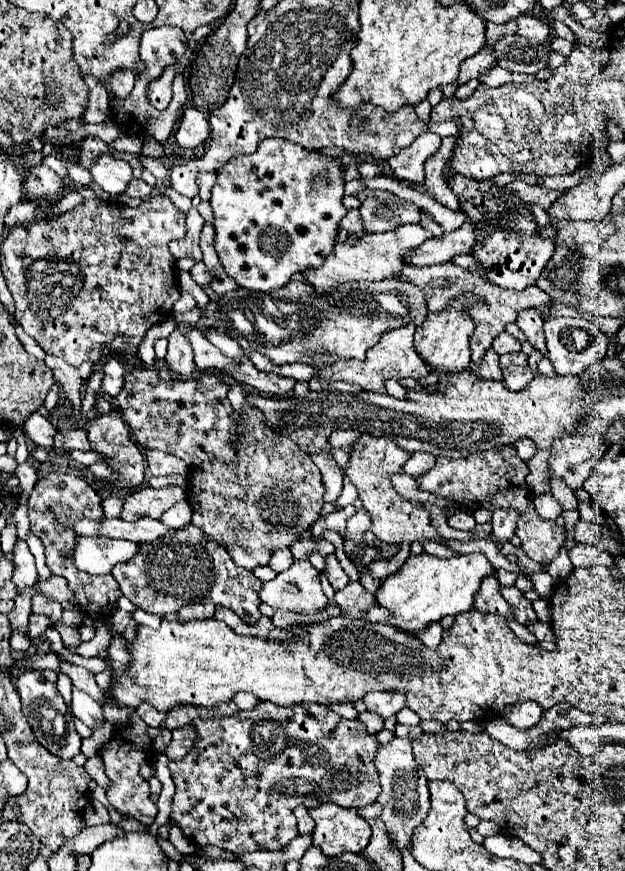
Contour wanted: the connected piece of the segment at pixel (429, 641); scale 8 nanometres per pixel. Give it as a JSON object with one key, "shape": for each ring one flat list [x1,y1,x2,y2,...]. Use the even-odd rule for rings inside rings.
{"shape":[[431,623,423,633,419,633,417,637,431,649,435,649,439,643,441,643,441,633,443,633,443,629,441,629,441,625,439,623]]}

